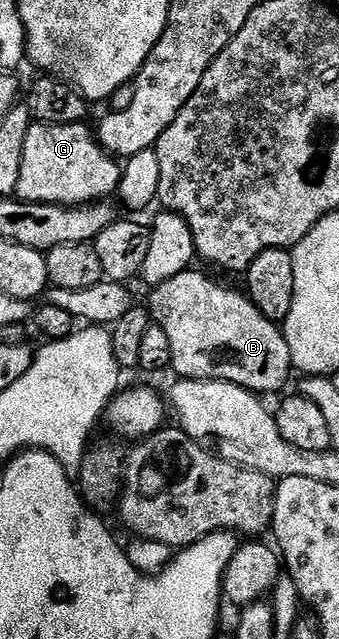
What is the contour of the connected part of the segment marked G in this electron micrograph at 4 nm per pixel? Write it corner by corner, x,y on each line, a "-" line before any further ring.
34,123
30,131
26,131
26,148
22,151
22,176
18,178
18,187
16,188
16,197
21,201
33,201
34,203
50,203
51,205
90,205
93,201
102,201
111,198
117,192
120,183
121,162
113,159
105,153
98,140
97,134
88,130
87,124
78,125
42,125

